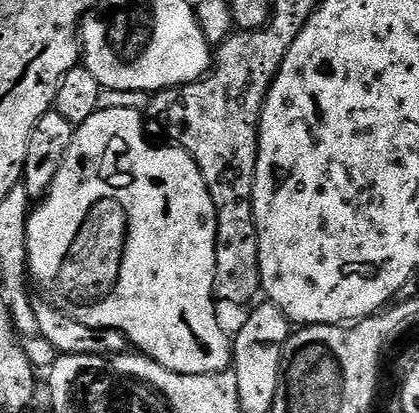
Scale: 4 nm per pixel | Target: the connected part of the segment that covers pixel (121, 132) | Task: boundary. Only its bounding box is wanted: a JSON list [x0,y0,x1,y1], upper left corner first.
[27,107,233,374]

